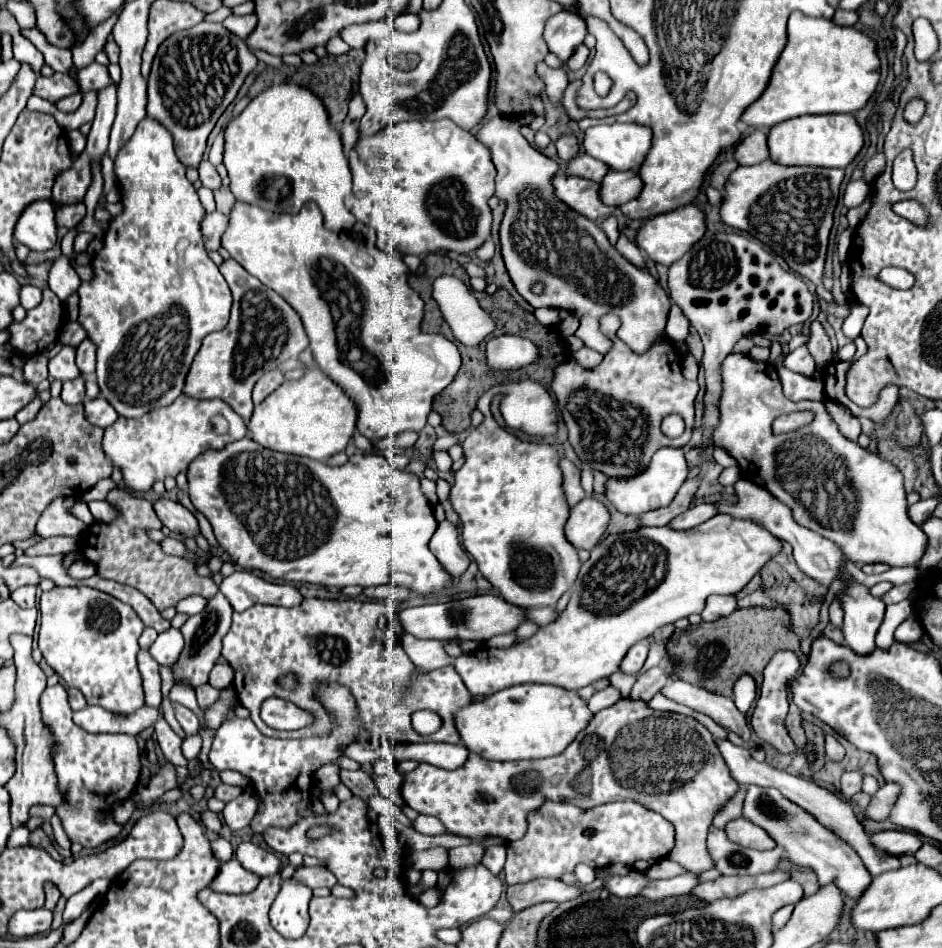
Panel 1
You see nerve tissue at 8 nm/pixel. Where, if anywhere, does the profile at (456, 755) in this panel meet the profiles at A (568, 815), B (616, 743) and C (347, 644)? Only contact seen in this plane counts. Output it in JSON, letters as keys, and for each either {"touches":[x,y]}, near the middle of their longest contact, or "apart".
{"A":"apart","B":{"touches":[445,768]},"C":{"touches":[429,742]}}

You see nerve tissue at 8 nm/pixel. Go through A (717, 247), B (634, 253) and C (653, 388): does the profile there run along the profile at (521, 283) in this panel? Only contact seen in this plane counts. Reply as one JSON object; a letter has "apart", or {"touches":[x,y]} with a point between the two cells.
{"A":{"touches":[668,295]},"B":{"touches":[628,259]},"C":{"touches":[619,337]}}

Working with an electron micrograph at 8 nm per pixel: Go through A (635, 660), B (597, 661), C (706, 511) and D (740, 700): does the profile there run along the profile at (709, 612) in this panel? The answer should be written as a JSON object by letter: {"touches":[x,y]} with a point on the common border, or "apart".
{"A":"apart","B":{"touches":[710,595]},"C":"apart","D":"apart"}

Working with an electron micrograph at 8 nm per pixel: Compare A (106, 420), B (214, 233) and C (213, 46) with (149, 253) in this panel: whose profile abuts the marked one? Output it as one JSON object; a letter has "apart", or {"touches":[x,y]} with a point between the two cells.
{"A":{"touches":[109,404]},"B":{"touches":[201,234]},"C":{"touches":[172,139]}}

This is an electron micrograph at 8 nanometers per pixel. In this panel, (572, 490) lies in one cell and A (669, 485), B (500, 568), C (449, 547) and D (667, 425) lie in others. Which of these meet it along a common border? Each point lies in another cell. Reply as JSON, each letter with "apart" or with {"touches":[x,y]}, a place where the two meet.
{"A":"apart","B":{"touches":[562,484]},"C":"apart","D":"apart"}

